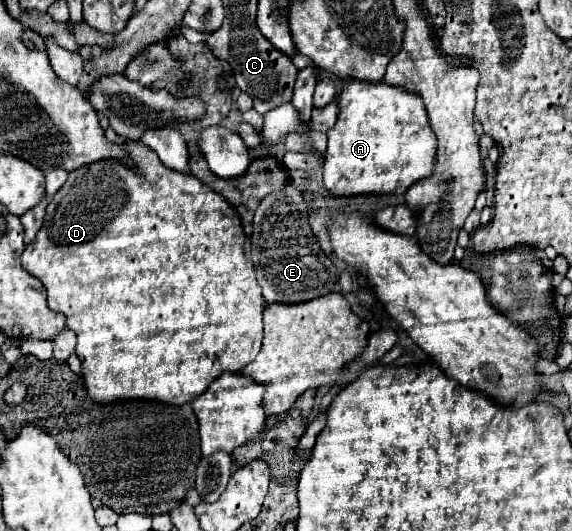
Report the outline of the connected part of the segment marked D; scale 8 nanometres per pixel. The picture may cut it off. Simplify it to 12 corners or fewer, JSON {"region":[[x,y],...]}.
{"region":[[126,143],[22,253],[94,403],[184,405],[262,343],[232,205]]}

